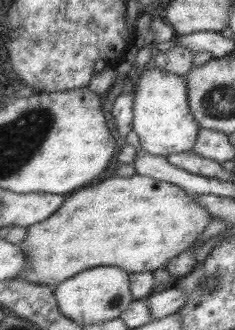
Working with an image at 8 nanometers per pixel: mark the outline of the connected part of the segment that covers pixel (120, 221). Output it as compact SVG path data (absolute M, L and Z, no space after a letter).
M137 174L132 177L112 176L98 185L76 191L46 221L27 227L25 238L19 243L27 260L17 277L36 285L55 287L76 273L98 266L112 265L132 273L153 272L190 248L211 217L211 213L195 202L194 194L176 185Z

